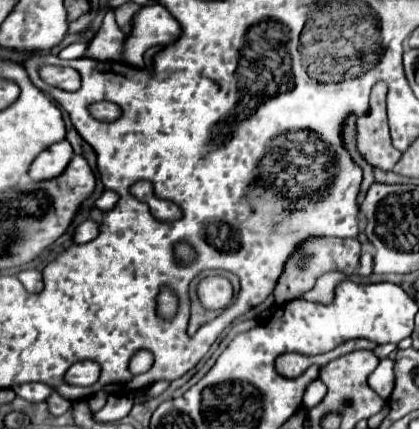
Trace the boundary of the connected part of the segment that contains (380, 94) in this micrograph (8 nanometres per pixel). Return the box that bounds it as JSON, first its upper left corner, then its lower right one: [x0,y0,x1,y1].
[356,82,400,171]

